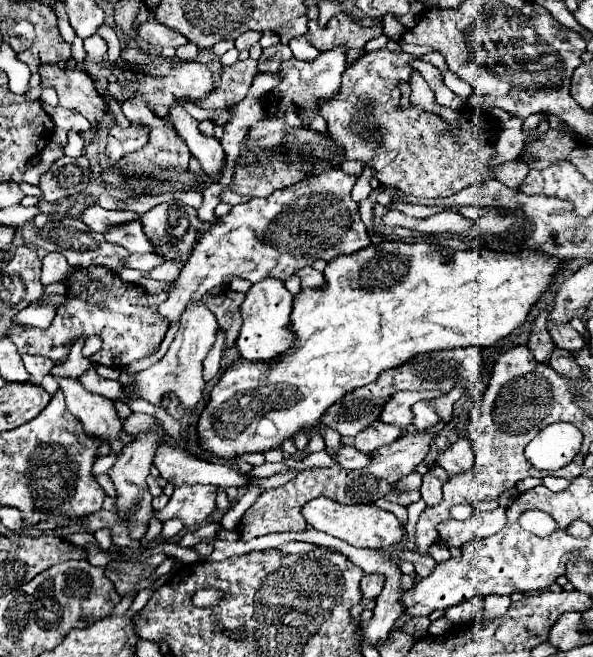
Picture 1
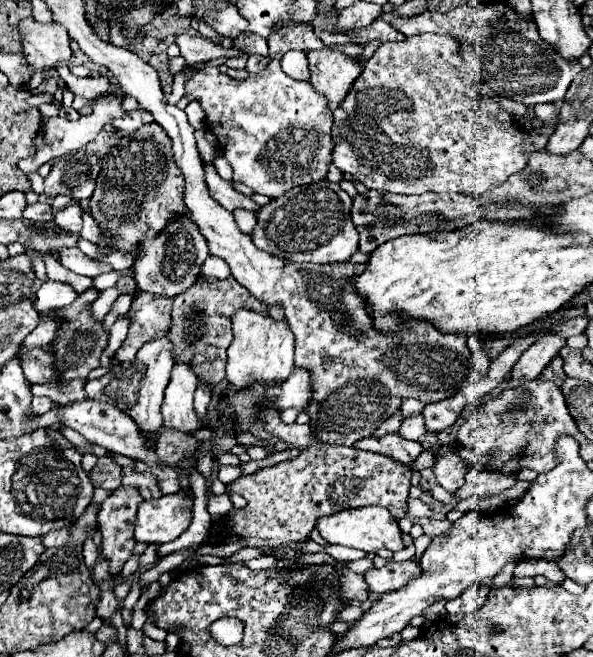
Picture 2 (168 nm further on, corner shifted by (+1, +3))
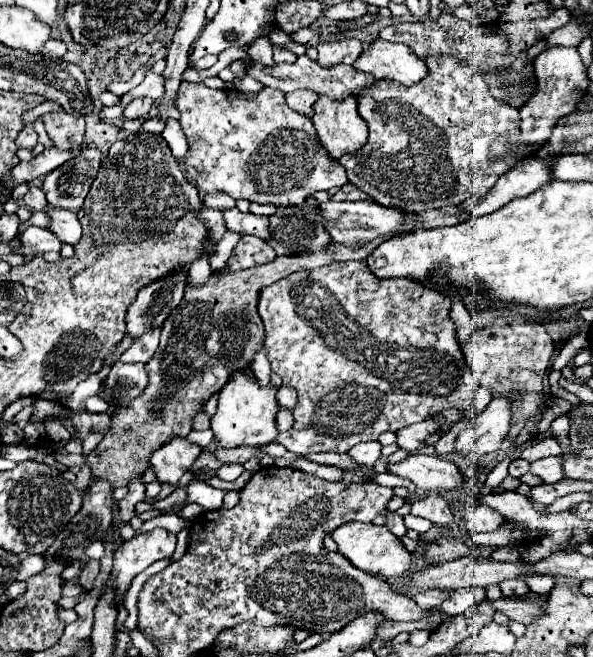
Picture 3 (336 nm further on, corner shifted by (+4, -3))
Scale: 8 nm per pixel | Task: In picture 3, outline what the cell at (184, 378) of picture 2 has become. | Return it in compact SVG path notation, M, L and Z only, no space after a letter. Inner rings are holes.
M171 438L167 446L161 446L151 454L149 462L155 468L157 480L161 484L171 482L177 486L179 478L189 470L189 466L197 460L201 454L201 446L191 444L187 438Z

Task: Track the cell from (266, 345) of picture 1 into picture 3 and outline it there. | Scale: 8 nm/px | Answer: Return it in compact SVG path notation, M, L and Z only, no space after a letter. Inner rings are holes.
M239 370L239 374L231 376L231 382L219 392L217 414L211 418L211 430L223 448L237 448L247 444L269 444L277 438L277 392L281 386L267 384L259 386L253 370Z

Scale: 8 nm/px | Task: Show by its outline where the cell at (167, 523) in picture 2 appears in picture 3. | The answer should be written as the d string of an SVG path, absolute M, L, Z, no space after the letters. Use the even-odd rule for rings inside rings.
M165 528L151 532L139 532L131 540L125 540L115 550L111 574L117 578L117 604L123 602L131 580L147 566L161 558L171 558L177 546L177 536Z

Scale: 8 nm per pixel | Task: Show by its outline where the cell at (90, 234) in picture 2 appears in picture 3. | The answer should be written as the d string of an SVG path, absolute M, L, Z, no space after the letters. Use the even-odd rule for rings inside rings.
M49 210L49 216L51 216L51 224L47 228L59 234L59 238L65 244L75 246L81 238L81 222L77 220L77 214L71 210Z

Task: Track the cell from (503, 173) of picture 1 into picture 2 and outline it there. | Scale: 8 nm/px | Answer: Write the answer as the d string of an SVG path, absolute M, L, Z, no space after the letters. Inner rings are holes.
M416 34L416 36L410 36L406 42L398 42L398 44L384 44L380 46L374 56L366 62L362 74L356 78L352 90L348 92L346 100L338 106L338 110L334 110L334 126L332 126L332 132L334 132L334 142L336 142L336 148L334 148L334 166L340 168L342 172L350 172L352 176L356 176L366 188L372 188L372 190L384 190L384 192L392 192L392 194L426 194L426 192L458 192L458 194L472 194L472 196L478 196L478 194L484 194L486 190L502 184L508 180L508 176L520 172L522 168L526 168L526 158L528 154L532 154L534 150L542 148L538 144L546 144L550 134L554 132L556 128L556 122L559 120L559 113L556 111L553 103L543 103L534 106L536 115L543 121L543 126L538 130L524 130L520 128L520 124L500 108L498 102L482 102L486 100L486 96L482 96L478 92L478 84L476 80L472 78L472 72L460 52L460 42L452 36L446 36L446 34Z

